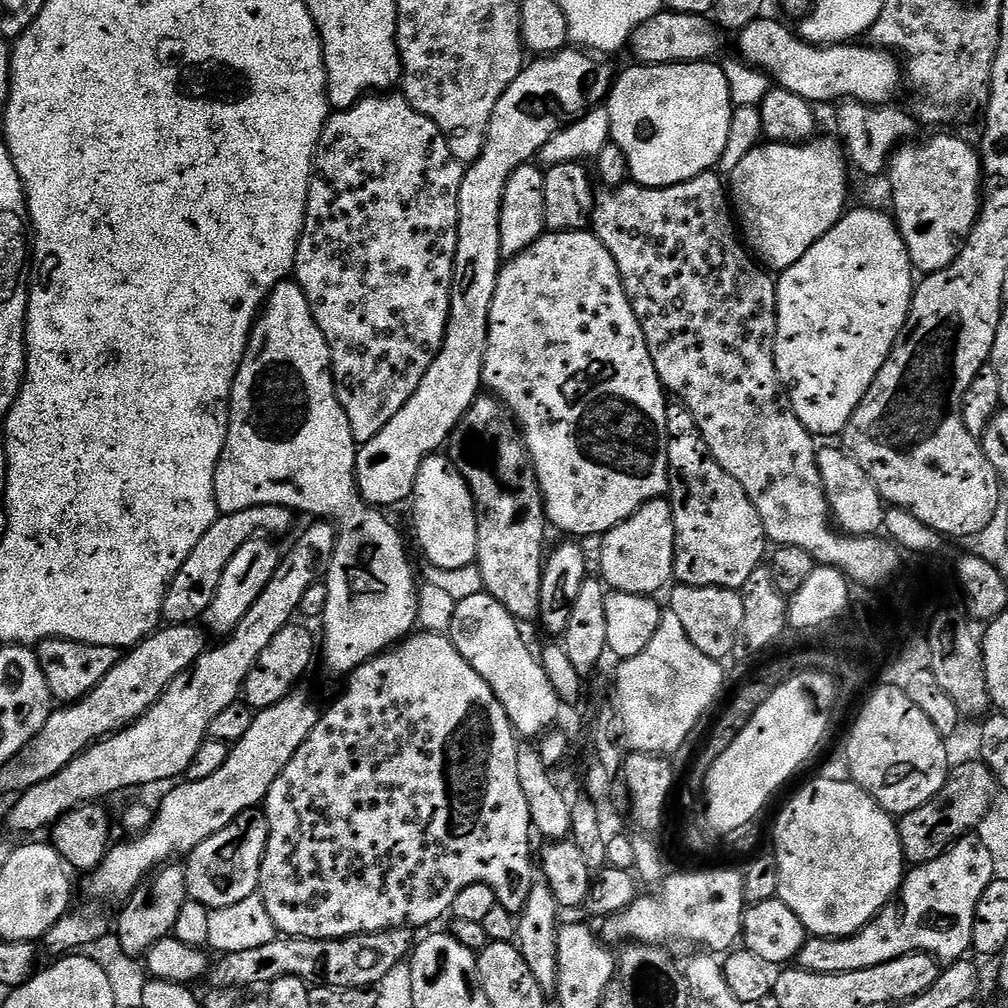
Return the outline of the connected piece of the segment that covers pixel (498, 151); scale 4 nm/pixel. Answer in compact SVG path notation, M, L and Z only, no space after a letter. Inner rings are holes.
M565 47L563 52L553 52L550 56L533 59L510 82L506 94L498 98L498 106L494 106L494 114L490 114L490 126L486 130L486 142L482 146L482 154L475 162L467 165L462 182L462 190L458 198L460 207L460 225L458 226L458 246L456 247L456 265L452 279L452 297L450 298L450 314L446 334L442 342L442 350L438 358L426 370L426 378L418 390L370 438L370 442L359 445L356 454L356 486L359 495L367 502L381 510L388 510L391 504L400 504L411 497L418 470L422 462L433 454L439 453L448 443L452 431L458 422L470 410L470 406L481 395L484 383L484 359L488 345L488 327L490 326L490 306L494 302L494 294L498 286L502 257L500 255L500 211L502 210L502 194L506 190L506 182L510 174L518 166L535 161L539 157L542 146L554 138L562 129L568 127L573 120L584 115L590 108L603 105L608 99L608 93L614 83L614 72L604 64L599 64L595 55L575 47Z

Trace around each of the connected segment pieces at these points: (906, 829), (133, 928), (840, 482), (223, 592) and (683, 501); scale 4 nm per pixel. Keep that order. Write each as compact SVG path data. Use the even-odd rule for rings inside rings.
M973 758L957 768L955 765L948 773L948 781L933 800L926 802L926 806L918 806L918 810L910 810L905 816L899 817L898 827L905 861L912 866L934 862L934 858L948 851L957 840L975 833L986 818L997 791L994 774L983 760Z
M169 862L163 865L155 875L136 889L121 907L125 908L120 912L120 921L117 924L115 921L114 933L122 944L122 949L135 958L147 957L156 942L162 942L162 938L175 933L178 914L189 900L184 864Z
M840 446L821 447L816 453L816 461L822 474L828 511L833 521L850 536L877 535L884 527L886 501L880 497L874 482L866 474L866 470L862 470L862 466L853 458L852 453Z
M257 538L246 542L246 546L242 546L238 554L234 554L234 558L230 558L222 574L222 582L214 594L214 602L210 602L202 617L203 627L209 633L212 631L214 635L220 636L216 638L227 637L235 630L238 622L246 618L246 610L250 610L250 606L258 602L262 590L266 590L266 586L274 578L282 559L282 552L272 544L275 543L271 539Z
M669 403L666 430L670 503L676 527L675 579L690 586L743 589L750 574L765 563L770 548L762 518L742 485L718 466L686 405Z

